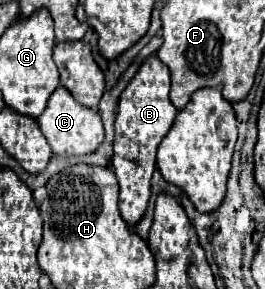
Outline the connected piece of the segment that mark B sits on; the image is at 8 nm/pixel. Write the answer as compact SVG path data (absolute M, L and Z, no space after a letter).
M152 54L144 60L132 82L120 96L116 114L116 136L114 136L114 156L112 170L120 184L120 214L128 226L136 226L144 216L150 200L150 178L156 170L156 148L168 134L178 110L172 106L170 98L170 72L166 64Z

